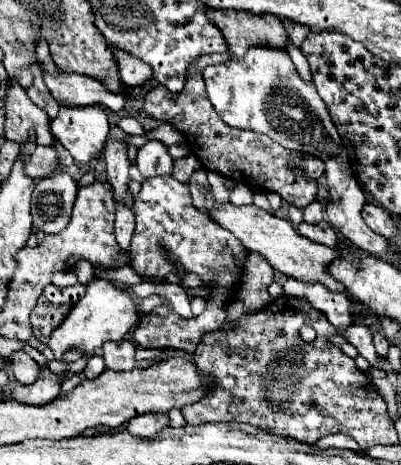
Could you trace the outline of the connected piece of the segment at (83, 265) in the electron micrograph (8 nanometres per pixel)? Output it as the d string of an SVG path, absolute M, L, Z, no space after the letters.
M80 260L74 265L78 281L87 284L93 278L93 266L86 260Z

